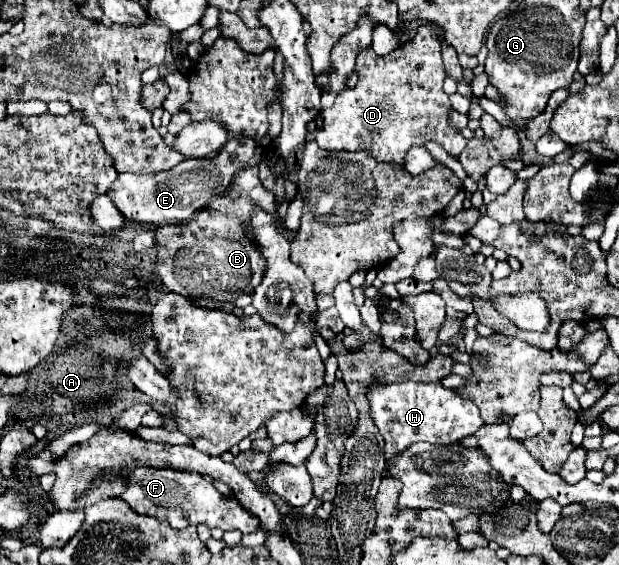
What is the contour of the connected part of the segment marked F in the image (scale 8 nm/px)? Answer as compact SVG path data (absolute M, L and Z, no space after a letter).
M134 468L128 472L126 490L118 498L126 500L138 514L166 520L176 530L182 530L188 524L198 526L198 522L204 522L210 528L240 530L242 534L250 534L258 530L256 516L246 512L234 498L226 500L198 472L174 470L174 468Z

